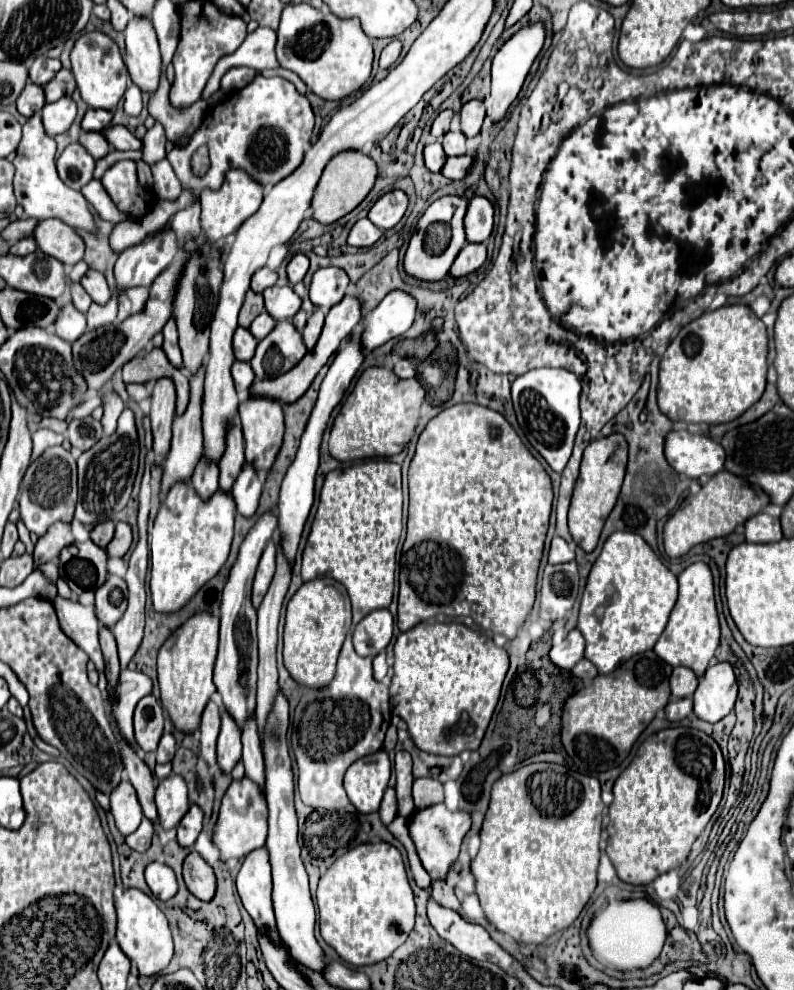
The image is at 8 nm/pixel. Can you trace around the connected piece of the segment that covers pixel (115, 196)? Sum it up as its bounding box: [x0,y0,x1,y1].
[102,161,158,221]

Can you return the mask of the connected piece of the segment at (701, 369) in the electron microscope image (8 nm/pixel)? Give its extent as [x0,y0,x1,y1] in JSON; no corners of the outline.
[658,305,766,423]

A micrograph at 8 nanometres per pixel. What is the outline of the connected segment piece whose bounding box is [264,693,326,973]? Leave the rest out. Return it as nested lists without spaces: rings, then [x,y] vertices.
[[[282,693],[276,697],[274,709],[268,717],[266,733],[264,733],[264,761],[266,761],[266,801],[268,801],[268,839],[266,849],[270,853],[272,865],[272,879],[274,879],[274,913],[278,931],[284,943],[290,947],[294,959],[298,963],[322,973],[324,969],[324,953],[314,937],[314,905],[308,891],[308,875],[304,871],[304,863],[300,859],[300,845],[298,845],[298,823],[294,811],[294,783],[292,783],[292,763],[288,755],[288,701]]]

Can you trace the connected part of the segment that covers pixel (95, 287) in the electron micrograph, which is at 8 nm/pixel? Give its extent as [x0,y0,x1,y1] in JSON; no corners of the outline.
[80,269,112,303]

